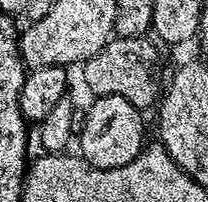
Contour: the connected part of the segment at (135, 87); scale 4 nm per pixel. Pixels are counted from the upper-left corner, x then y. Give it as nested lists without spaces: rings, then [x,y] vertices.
[[[112,36],[104,49],[82,62],[83,81],[87,84],[88,91],[95,97],[117,95],[121,99],[129,99],[129,103],[141,111],[147,111],[151,104],[152,108],[160,100],[161,82],[164,80],[163,69],[159,66],[158,48],[160,46],[150,36]]]

